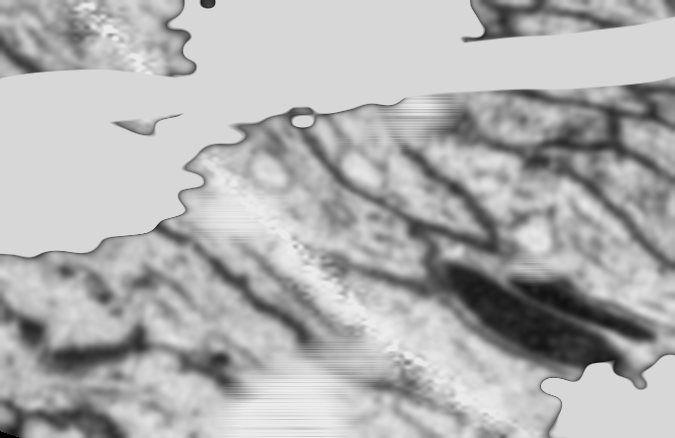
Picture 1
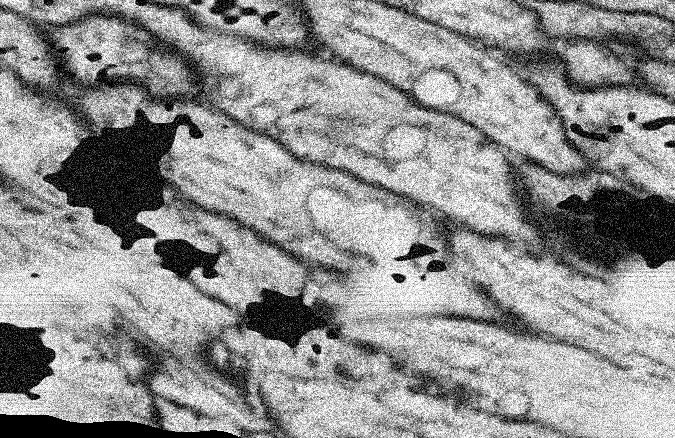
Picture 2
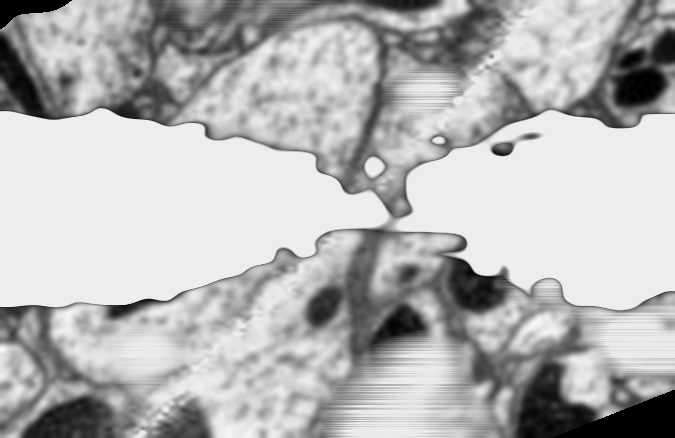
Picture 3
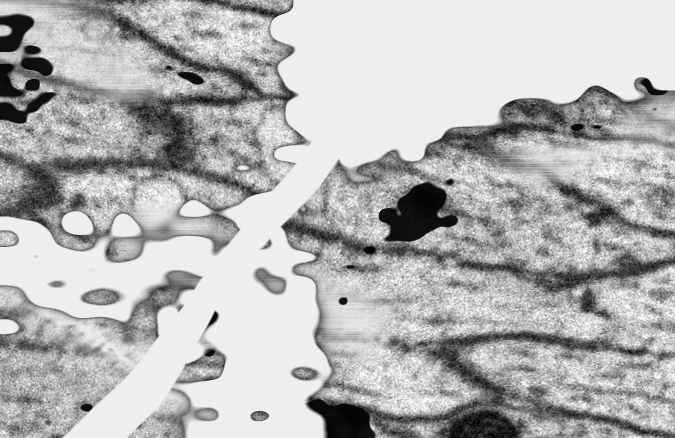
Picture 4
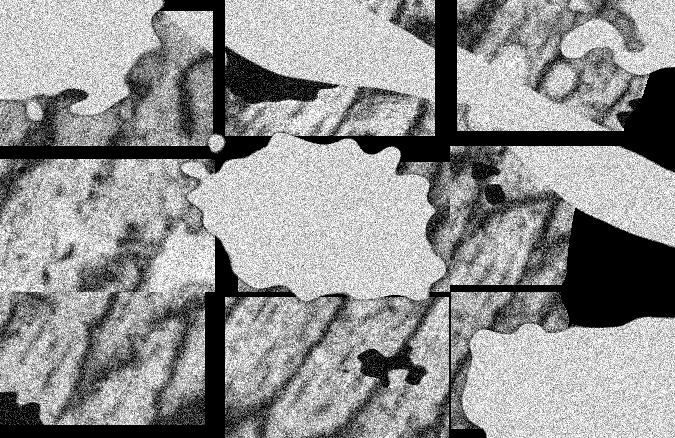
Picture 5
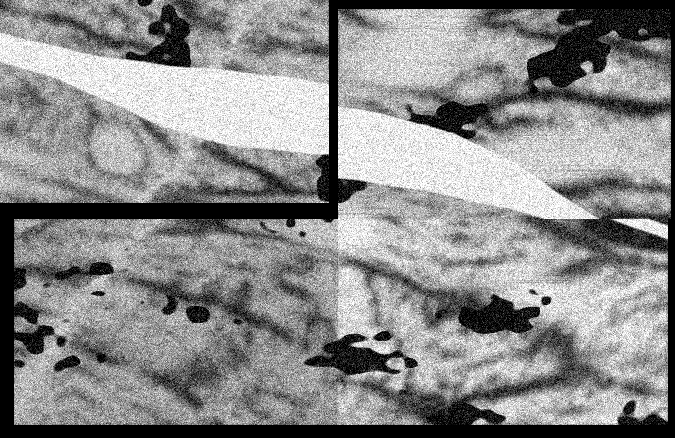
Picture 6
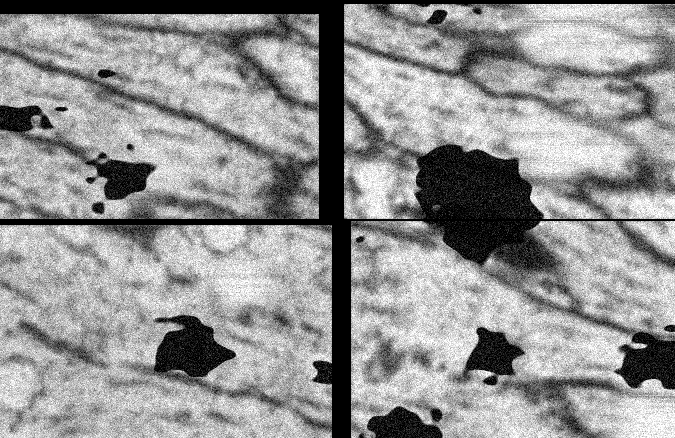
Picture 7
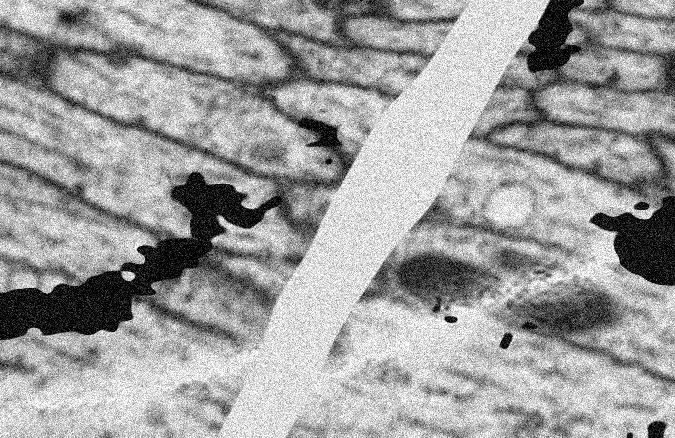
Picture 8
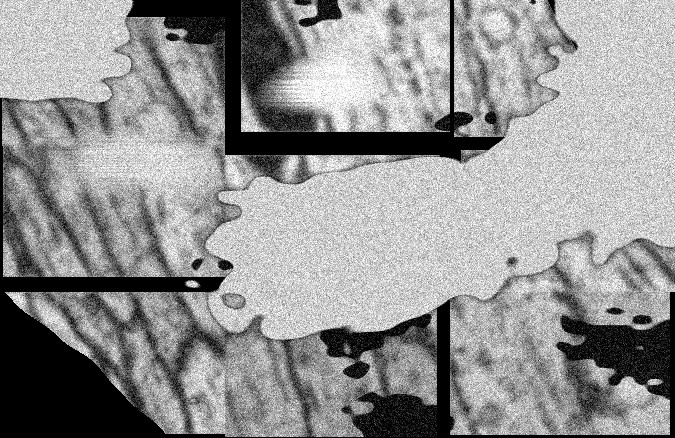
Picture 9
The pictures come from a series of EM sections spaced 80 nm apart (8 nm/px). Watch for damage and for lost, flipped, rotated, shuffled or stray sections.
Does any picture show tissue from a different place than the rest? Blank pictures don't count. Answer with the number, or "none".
3

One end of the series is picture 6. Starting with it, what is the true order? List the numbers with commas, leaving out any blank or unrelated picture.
6, 5, 2, 1, 8, 9, 7, 4

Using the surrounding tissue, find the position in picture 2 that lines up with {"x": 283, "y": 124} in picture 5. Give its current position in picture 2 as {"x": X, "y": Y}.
{"x": 264, "y": 191}

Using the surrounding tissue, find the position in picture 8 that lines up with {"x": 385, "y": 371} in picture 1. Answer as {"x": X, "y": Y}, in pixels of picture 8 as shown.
{"x": 393, "y": 371}

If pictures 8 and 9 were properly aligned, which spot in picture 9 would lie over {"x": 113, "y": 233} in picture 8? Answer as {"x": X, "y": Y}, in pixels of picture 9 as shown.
{"x": 389, "y": 359}

